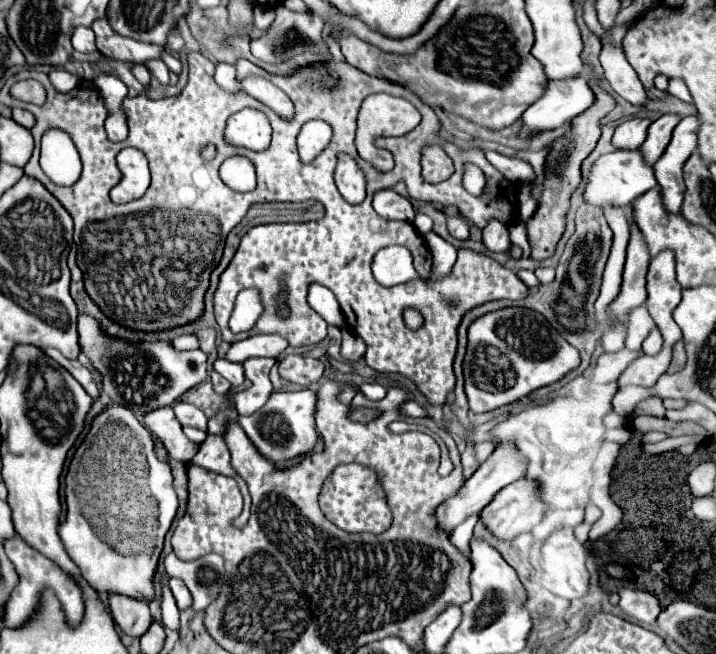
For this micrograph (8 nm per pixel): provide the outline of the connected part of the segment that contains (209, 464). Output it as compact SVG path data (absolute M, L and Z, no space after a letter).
M207 435L207 439L199 445L199 451L197 451L197 455L189 461L189 465L199 465L199 467L205 467L205 469L215 471L215 473L229 475L229 477L233 477L233 479L239 483L239 489L241 489L243 499L245 499L245 507L243 507L243 513L241 513L239 519L237 519L237 525L245 525L247 519L249 519L251 497L249 497L249 491L247 491L245 481L243 481L243 479L235 473L235 469L231 467L231 455L229 455L229 449L227 449L227 445L225 445L223 435Z

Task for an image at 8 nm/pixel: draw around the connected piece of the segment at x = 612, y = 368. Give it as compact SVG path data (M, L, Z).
M619 351L615 355L607 355L605 353L605 355L601 355L597 359L597 365L591 371L591 377L597 379L597 381L601 379L601 383L607 383L611 379L617 379L623 373L623 369L629 365L629 361L633 361L639 355L641 355L641 351L639 353L633 353L633 355L629 355L627 351Z

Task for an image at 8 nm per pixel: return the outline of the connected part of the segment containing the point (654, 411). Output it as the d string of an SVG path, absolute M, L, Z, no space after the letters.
M647 397L645 401L641 401L635 409L633 409L633 413L631 413L631 417L627 417L625 419L625 423L627 421L633 421L635 417L640 415L649 415L654 417L664 417L666 409L663 406L662 400L657 397Z

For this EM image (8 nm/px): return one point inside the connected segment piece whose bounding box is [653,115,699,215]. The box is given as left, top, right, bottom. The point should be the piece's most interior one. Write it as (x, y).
(668, 173)

